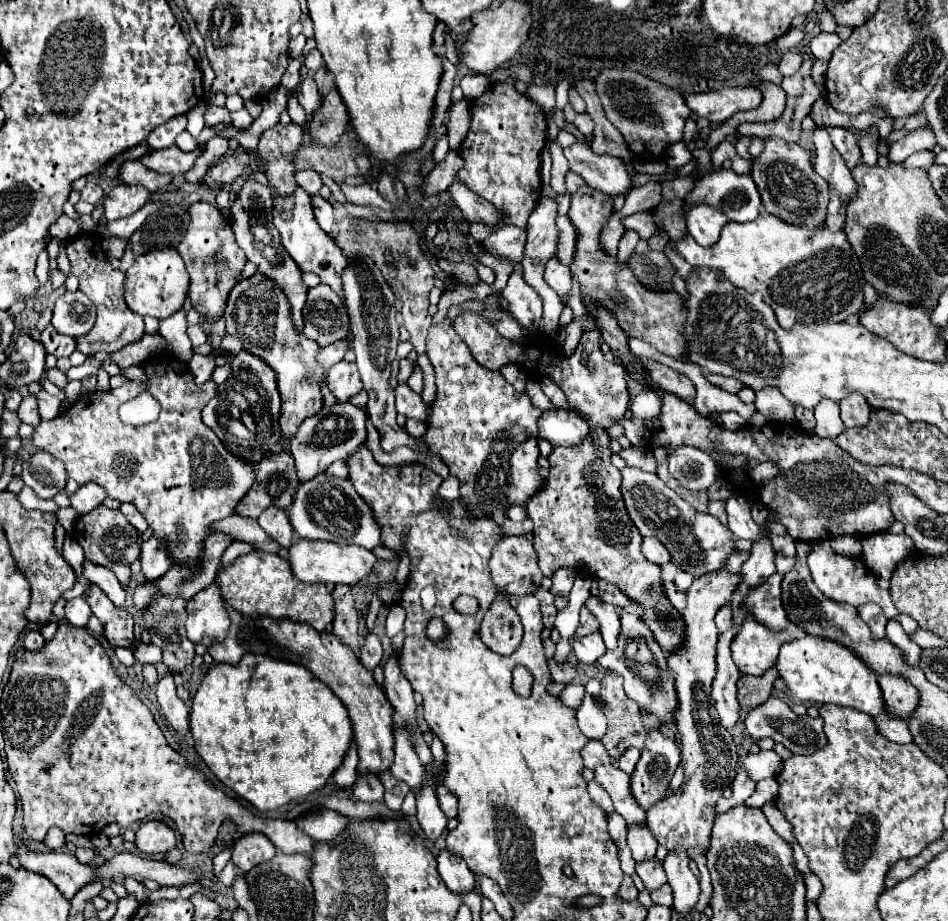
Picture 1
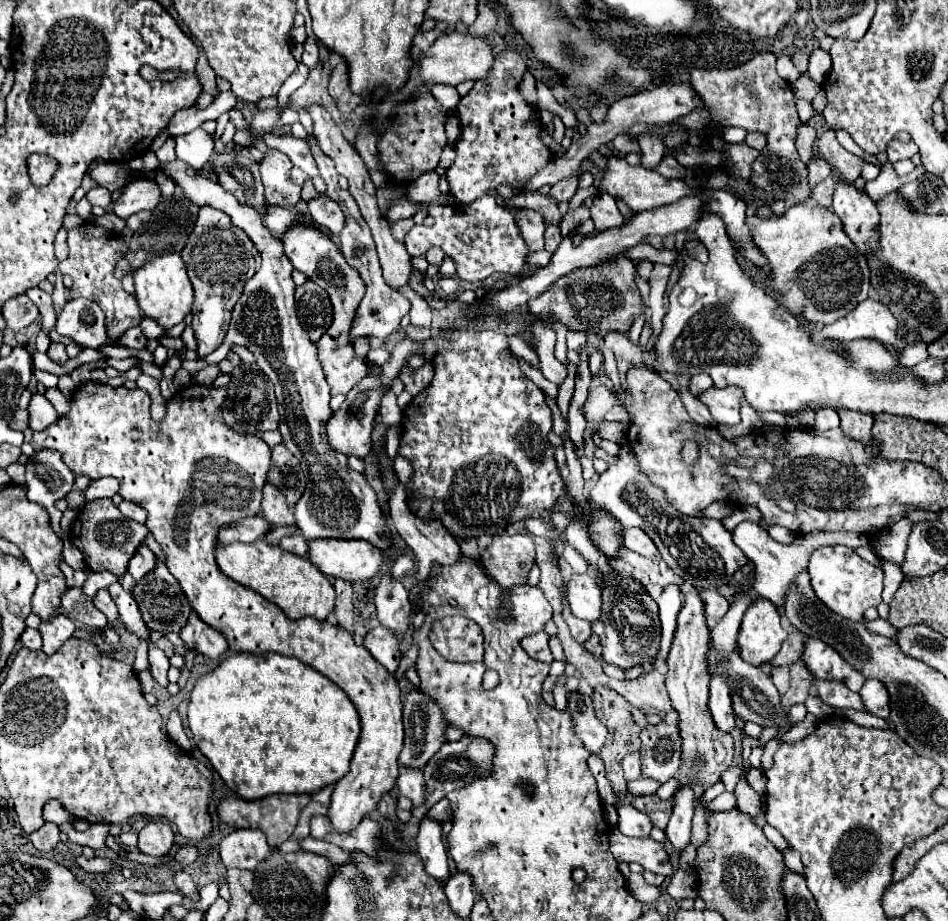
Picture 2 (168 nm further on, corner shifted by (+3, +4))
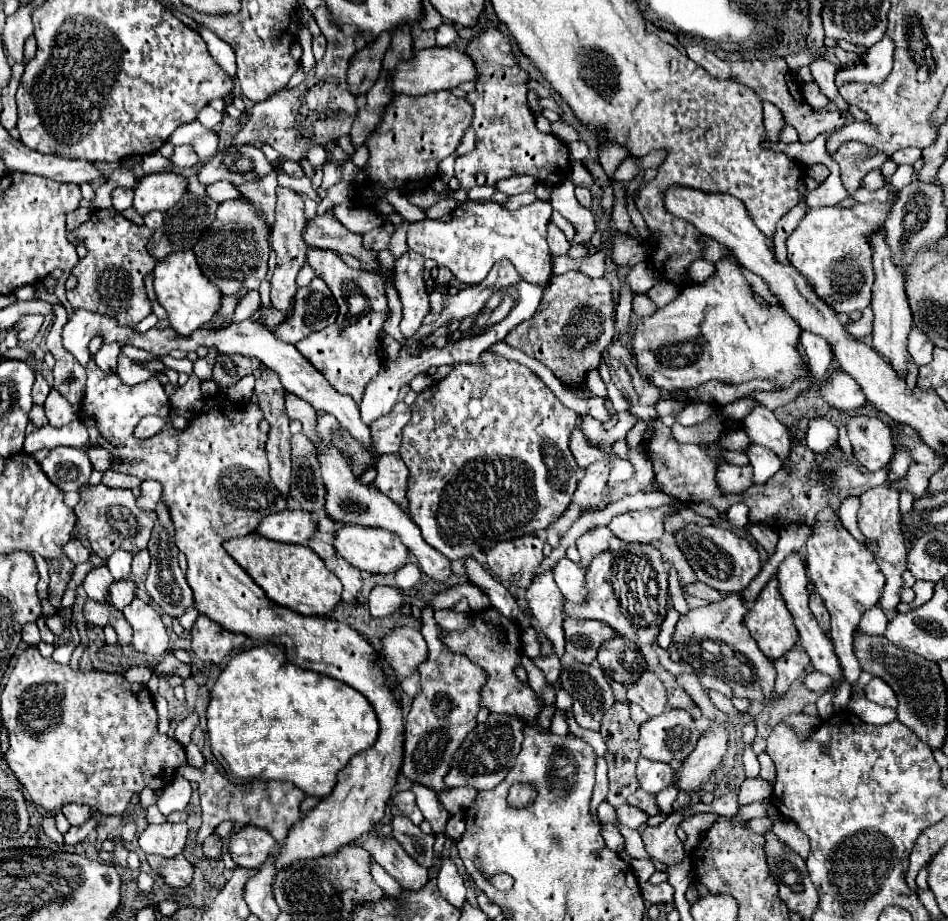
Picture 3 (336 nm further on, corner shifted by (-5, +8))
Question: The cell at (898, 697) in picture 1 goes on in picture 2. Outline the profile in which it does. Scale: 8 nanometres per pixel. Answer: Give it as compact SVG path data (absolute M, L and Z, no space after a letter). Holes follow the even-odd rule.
M866 680L862 690L860 690L860 696L862 696L866 712L888 720L890 706L888 706L888 694L886 694L886 688L882 686L882 682L878 682L878 680Z

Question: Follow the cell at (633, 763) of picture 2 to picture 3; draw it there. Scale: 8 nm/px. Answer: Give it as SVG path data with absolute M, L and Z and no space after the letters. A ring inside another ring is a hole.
M648 758L638 760L636 778L640 782L640 788L652 794L658 794L660 790L672 786L674 782L674 768L664 762L654 762Z

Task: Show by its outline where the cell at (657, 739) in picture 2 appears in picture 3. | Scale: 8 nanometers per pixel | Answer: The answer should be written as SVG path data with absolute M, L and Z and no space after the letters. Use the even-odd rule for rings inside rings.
M666 710L640 726L638 748L644 758L680 764L694 750L700 732L684 710Z

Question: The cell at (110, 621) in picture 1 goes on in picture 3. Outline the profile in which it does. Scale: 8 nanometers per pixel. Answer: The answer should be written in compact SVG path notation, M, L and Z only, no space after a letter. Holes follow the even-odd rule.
M120 580L120 582L114 582L110 586L110 594L108 594L108 602L118 608L118 610L124 610L124 606L128 606L134 598L134 582L132 580Z

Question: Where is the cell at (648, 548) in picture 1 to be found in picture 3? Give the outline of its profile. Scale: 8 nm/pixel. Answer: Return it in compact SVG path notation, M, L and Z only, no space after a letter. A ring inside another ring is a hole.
M656 508L656 510L638 510L638 512L626 512L608 524L608 528L624 542L640 542L640 544L650 544L662 538L662 522L664 516L672 512L672 508Z

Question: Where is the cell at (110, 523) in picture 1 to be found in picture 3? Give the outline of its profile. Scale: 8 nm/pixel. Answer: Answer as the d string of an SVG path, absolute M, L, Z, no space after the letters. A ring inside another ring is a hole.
M104 484L98 486L82 486L80 490L80 502L74 508L78 516L78 532L88 538L92 550L102 558L108 560L114 550L126 550L130 554L136 554L146 548L150 540L150 532L156 522L154 512L144 512L136 506L136 498L132 490L114 490Z

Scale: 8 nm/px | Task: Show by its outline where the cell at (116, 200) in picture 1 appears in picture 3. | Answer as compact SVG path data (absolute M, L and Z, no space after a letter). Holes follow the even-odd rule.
M176 172L148 174L134 188L134 210L144 216L150 210L172 208L186 192L186 178Z

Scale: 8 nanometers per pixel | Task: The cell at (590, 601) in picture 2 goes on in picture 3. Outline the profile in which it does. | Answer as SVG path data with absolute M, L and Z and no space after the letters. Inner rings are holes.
M562 558L554 566L554 580L566 598L576 604L586 604L586 578L584 568L574 564L570 558Z

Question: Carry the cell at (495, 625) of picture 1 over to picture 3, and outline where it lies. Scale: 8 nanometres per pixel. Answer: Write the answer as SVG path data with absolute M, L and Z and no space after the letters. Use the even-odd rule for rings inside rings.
M526 534L510 542L498 542L486 554L486 568L502 582L510 582L518 588L530 588L540 568L544 542L536 534Z

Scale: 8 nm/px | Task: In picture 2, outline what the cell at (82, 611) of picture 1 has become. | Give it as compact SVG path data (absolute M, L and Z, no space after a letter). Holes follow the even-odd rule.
M108 570L92 572L90 578L86 580L86 584L82 586L82 590L84 590L84 594L88 594L88 596L92 598L100 588L108 588L108 586L114 584L114 582L118 582L118 578L116 578L112 572L108 572Z

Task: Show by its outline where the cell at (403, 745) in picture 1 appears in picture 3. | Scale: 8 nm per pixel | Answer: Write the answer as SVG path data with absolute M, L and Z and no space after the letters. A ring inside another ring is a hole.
M412 784L412 792L416 794L416 804L418 804L424 820L430 822L434 834L444 832L444 826L446 826L450 814L442 806L440 794L436 790L430 790L428 786L422 786L422 784Z

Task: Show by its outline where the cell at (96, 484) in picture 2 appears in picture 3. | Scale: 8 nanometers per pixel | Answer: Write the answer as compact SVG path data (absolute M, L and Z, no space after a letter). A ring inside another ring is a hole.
M106 470L102 476L102 484L112 486L112 488L130 488L132 490L132 488L140 486L140 480L134 476L128 476L128 474L118 474L114 470Z

